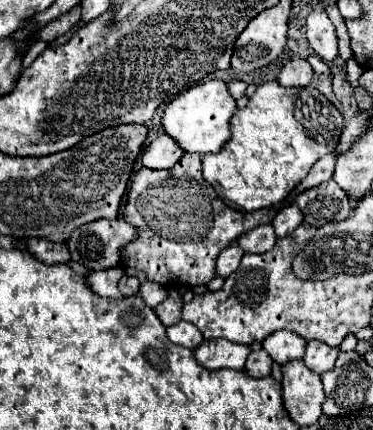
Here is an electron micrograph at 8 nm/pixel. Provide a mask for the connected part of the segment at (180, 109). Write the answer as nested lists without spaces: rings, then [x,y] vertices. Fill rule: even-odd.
[[[210,79],[172,99],[164,111],[162,127],[174,137],[186,153],[216,153],[230,139],[230,119],[236,111],[236,99],[228,91],[228,85],[220,79]]]

